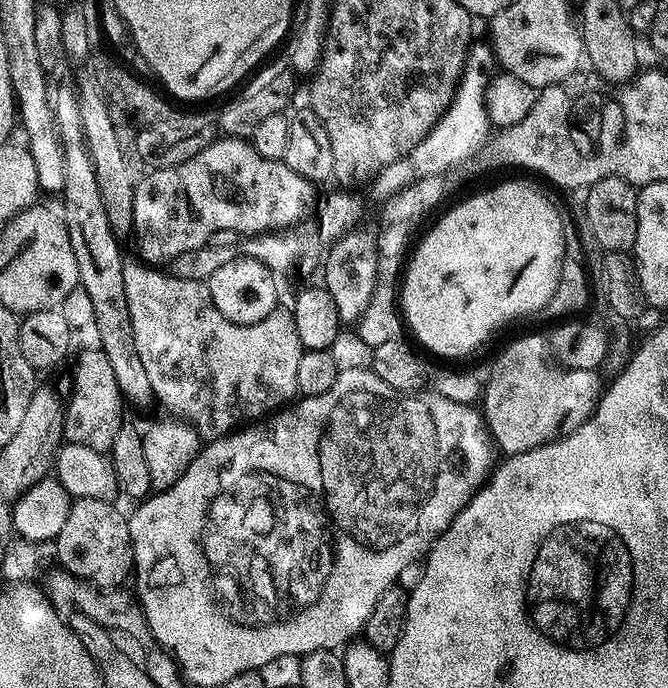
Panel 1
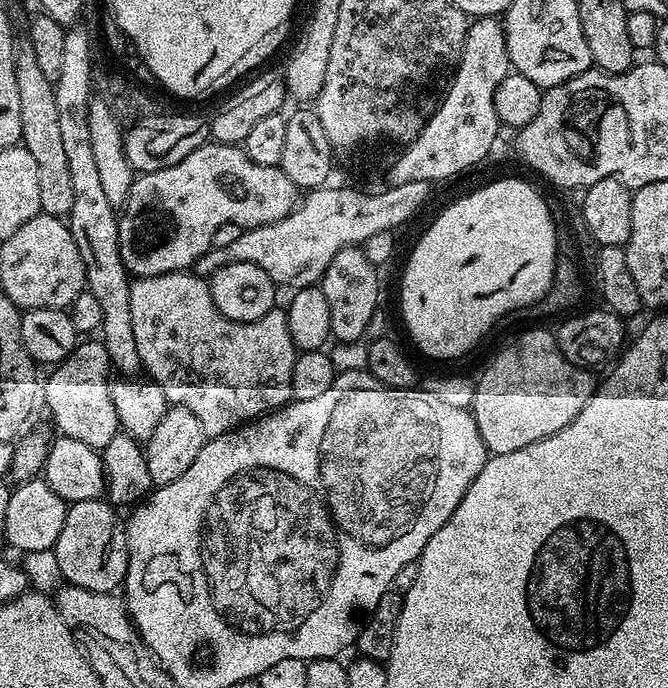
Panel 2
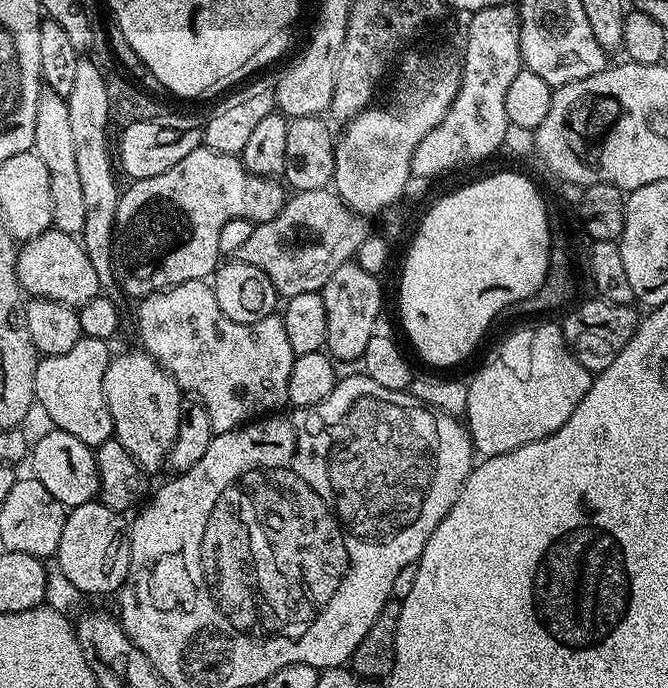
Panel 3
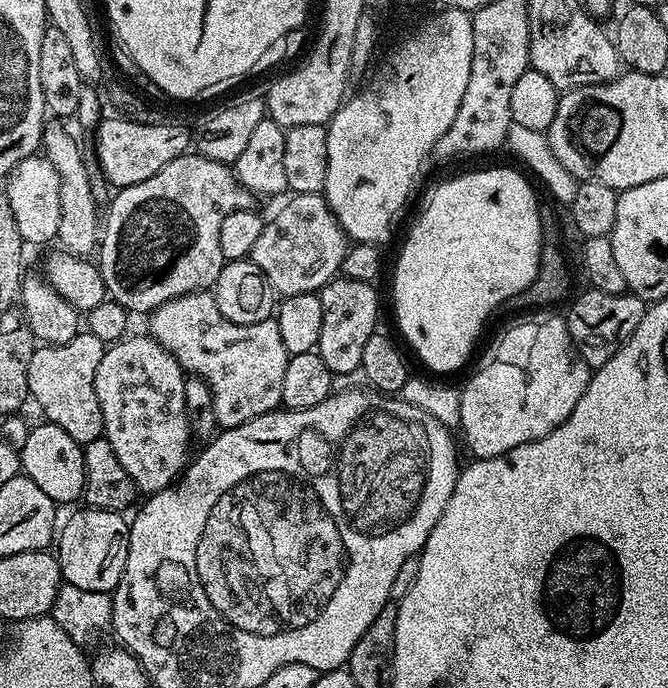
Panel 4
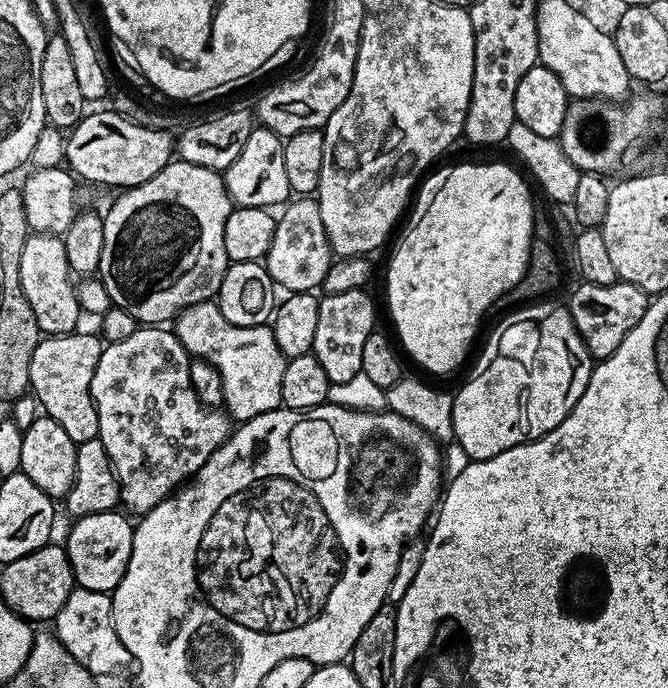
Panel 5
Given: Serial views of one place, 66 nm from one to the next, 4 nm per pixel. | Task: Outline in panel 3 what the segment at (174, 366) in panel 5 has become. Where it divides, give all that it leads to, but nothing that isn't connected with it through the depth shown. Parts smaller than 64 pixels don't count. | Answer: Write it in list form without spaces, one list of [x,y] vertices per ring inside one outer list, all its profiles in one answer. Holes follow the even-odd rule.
[[[143,350],[113,355],[106,366],[104,393],[110,406],[114,439],[130,450],[145,473],[163,469],[178,434],[182,407],[182,393],[171,374]]]

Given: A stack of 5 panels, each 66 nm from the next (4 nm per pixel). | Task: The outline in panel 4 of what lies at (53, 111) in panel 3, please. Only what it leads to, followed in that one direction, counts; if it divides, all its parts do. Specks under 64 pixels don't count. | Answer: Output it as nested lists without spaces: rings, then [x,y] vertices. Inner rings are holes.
[[[45,123],[42,135],[42,152],[58,170],[60,179],[60,221],[56,240],[59,247],[85,258],[97,251],[102,235],[102,212],[96,209],[96,192],[92,189],[92,176],[88,164],[76,145],[76,140],[60,124]]]

